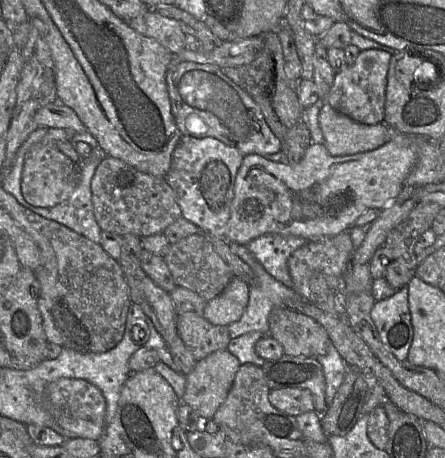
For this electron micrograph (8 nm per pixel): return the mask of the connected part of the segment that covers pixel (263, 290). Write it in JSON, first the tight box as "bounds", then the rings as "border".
{"bounds":[227,243,303,339],"border":[[[230,243],[230,248],[233,254],[238,256],[251,268],[253,279],[250,284],[250,294],[247,307],[238,321],[227,326],[229,335],[231,339],[250,332],[261,332],[263,335],[268,335],[269,316],[271,312],[278,307],[297,309],[297,306],[302,304],[303,299],[293,289],[286,287],[273,278],[246,246],[237,243]]]}

